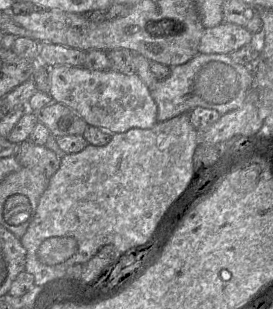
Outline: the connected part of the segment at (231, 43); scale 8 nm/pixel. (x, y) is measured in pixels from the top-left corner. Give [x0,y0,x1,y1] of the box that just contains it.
[198,22,254,54]

